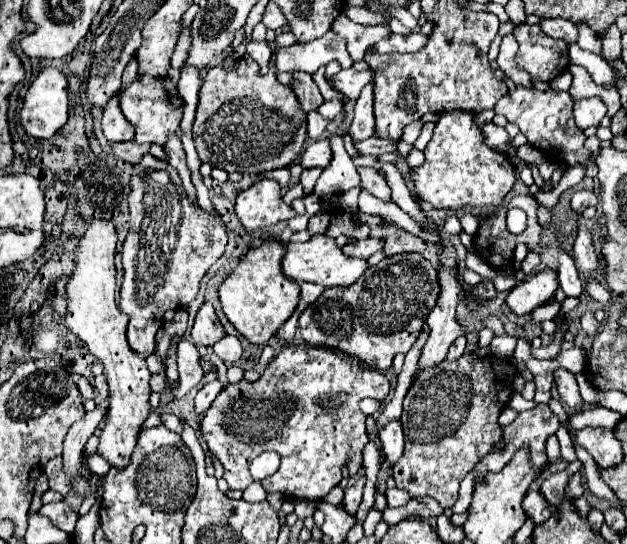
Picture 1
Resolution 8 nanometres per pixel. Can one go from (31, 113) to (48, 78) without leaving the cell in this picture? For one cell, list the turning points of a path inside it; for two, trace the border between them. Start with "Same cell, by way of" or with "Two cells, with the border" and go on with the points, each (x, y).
Same cell, by way of (35, 112)

